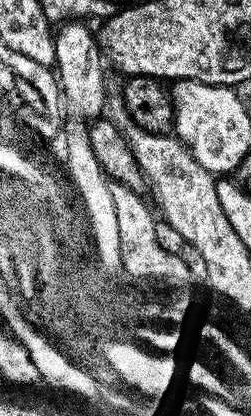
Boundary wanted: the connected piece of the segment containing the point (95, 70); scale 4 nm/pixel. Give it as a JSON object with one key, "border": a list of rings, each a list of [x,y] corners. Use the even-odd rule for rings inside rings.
{"border":[[[71,19],[58,26],[55,33],[55,63],[54,72],[58,76],[59,88],[62,100],[65,102],[66,112],[75,117],[87,117],[95,119],[104,112],[108,104],[107,83],[103,79],[104,58],[97,44],[94,32],[86,29],[84,22],[79,19]],[[104,104],[104,105],[103,105]]]}

